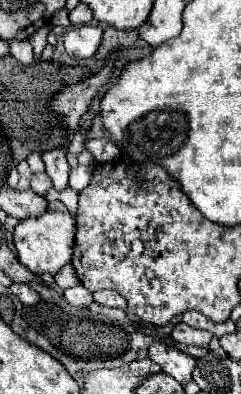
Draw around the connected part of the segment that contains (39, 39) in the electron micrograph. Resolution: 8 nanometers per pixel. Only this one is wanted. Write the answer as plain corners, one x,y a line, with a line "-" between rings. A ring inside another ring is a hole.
44,25
42,29
38,29
32,37
30,37
30,43
32,43
32,47
34,47
34,61
38,61
40,59
40,53
42,53
42,49
46,47
46,35
48,35
48,31
52,29
52,25

